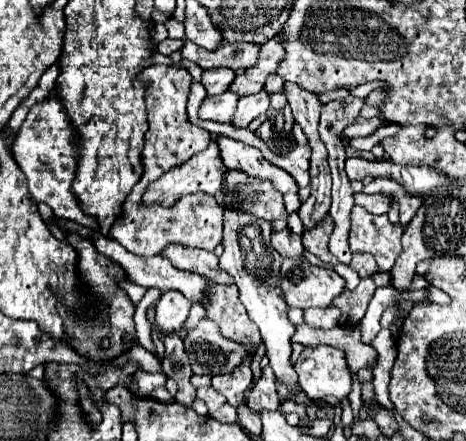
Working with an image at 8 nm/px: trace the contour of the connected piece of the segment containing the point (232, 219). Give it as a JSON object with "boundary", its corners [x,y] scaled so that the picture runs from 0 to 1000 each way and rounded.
{"boundary":[[[479,469],[479,578],[470,583],[470,605],[479,615],[487,615],[500,633],[504,646],[513,651],[513,678],[526,692],[534,723],[556,741],[564,778],[573,787],[573,810],[582,814],[582,837],[590,841],[594,859],[612,873],[637,873],[637,846],[624,828],[624,764],[633,755],[633,737],[616,723],[616,687],[607,683],[603,655],[599,655],[599,610],[603,610],[603,578],[594,578],[594,569],[586,569],[582,560],[582,506],[569,497],[552,497],[539,483],[513,478],[513,474],[491,474]]]}

